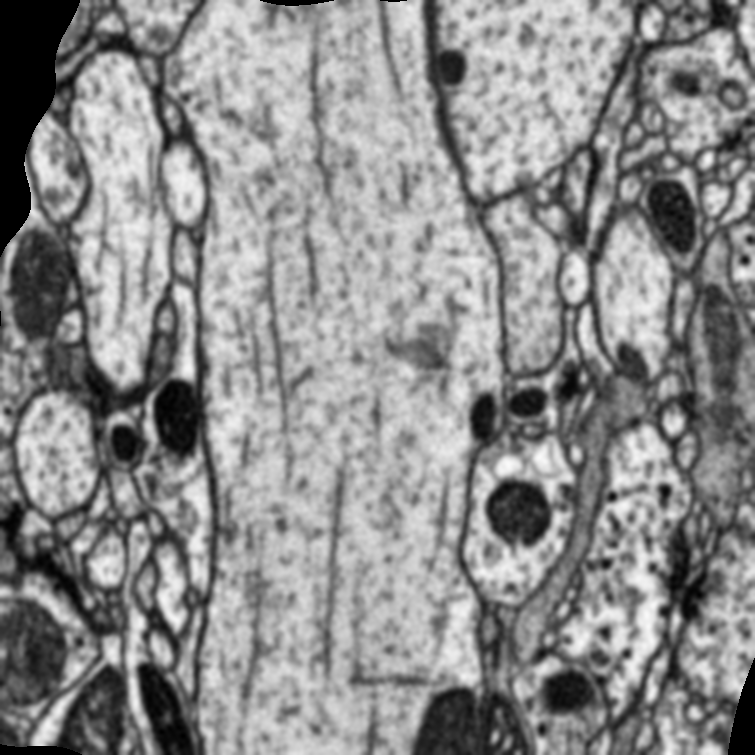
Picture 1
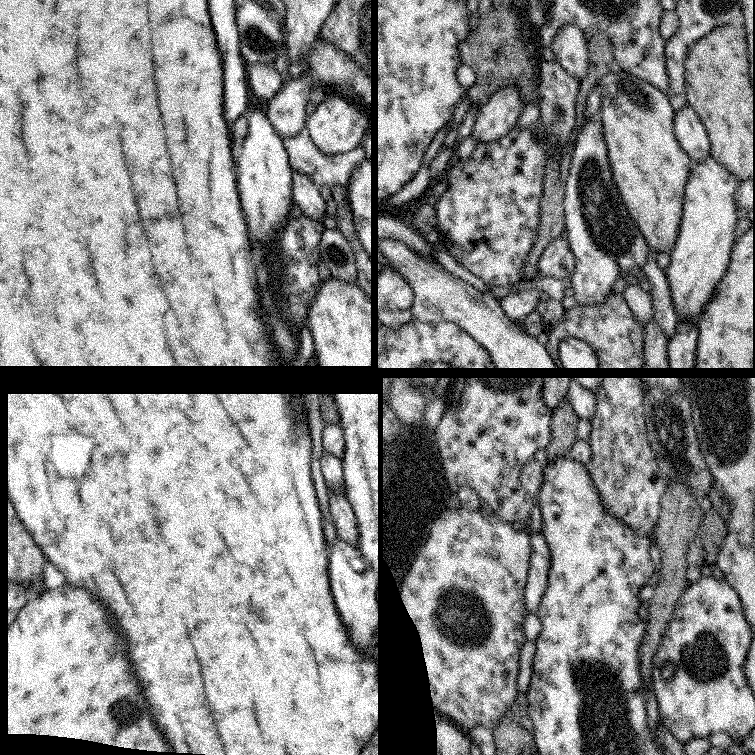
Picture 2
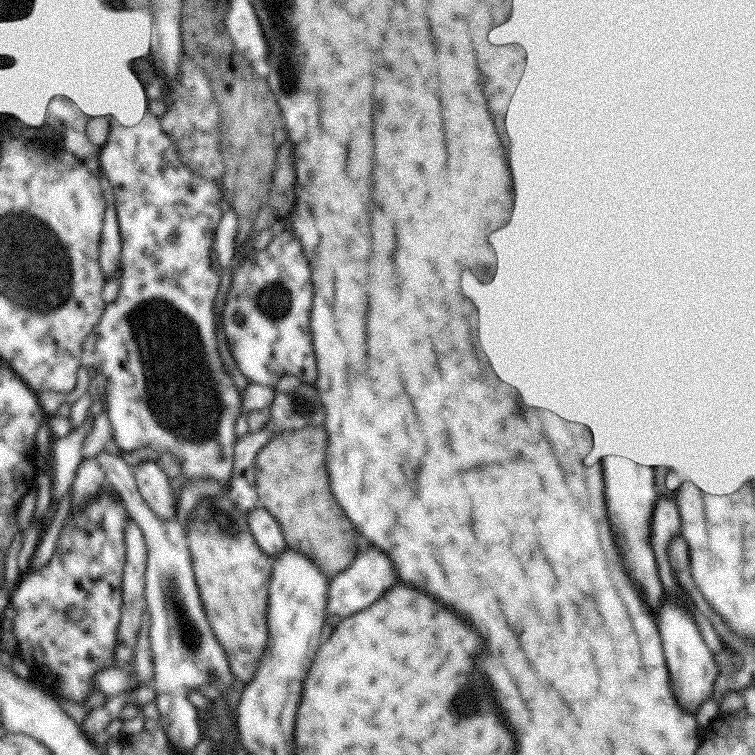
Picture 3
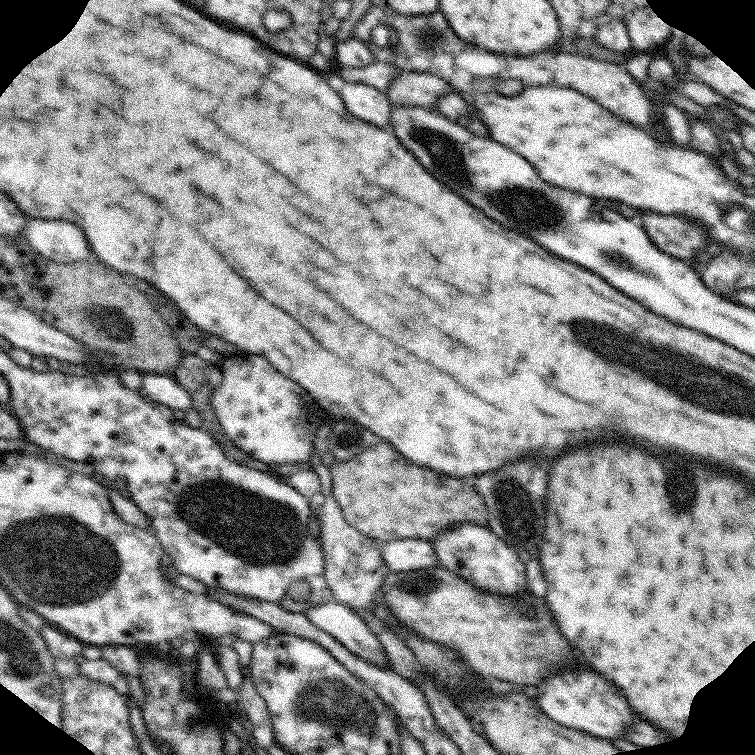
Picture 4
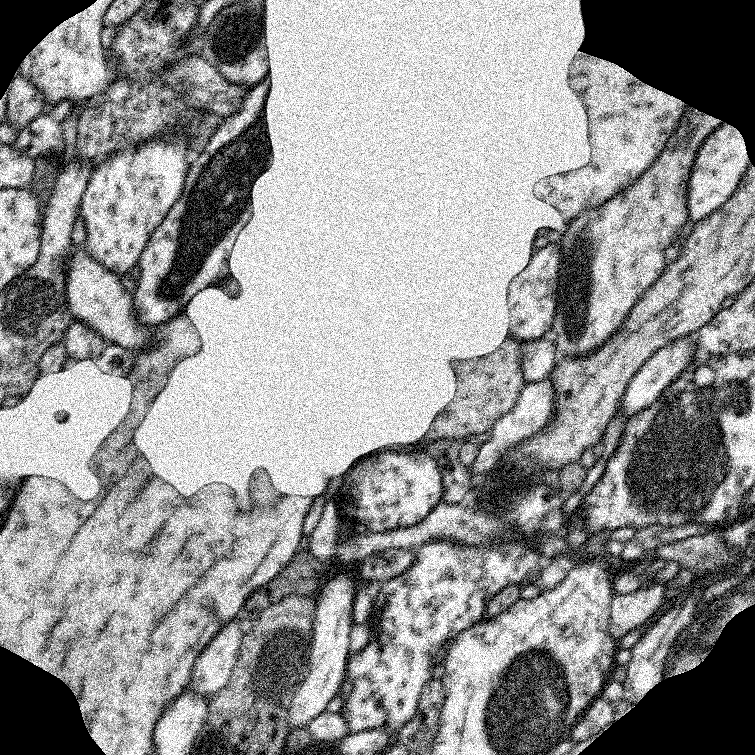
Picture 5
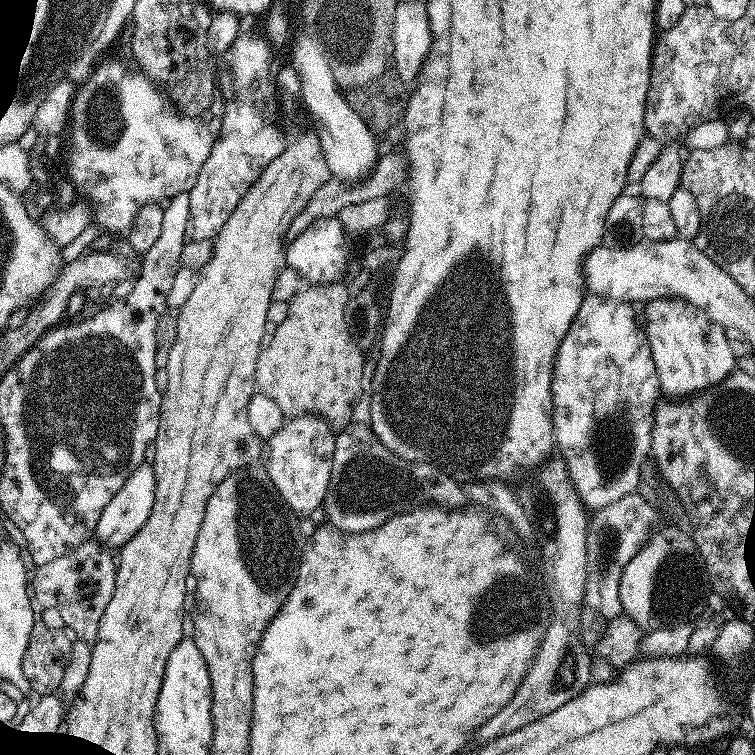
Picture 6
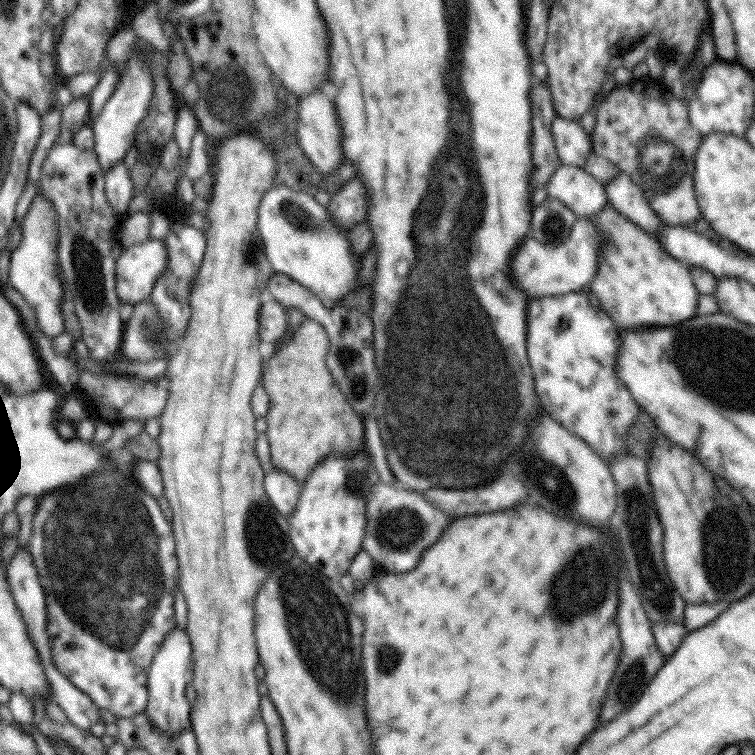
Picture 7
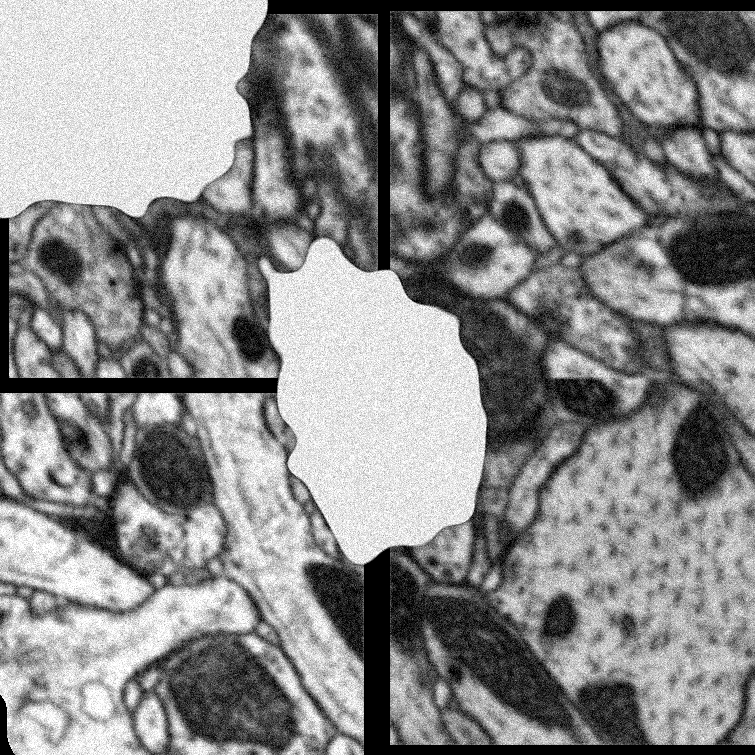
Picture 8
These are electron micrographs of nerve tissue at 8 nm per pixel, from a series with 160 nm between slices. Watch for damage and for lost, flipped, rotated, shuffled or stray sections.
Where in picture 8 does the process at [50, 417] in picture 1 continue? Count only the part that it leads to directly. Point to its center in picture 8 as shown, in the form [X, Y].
[638, 66]

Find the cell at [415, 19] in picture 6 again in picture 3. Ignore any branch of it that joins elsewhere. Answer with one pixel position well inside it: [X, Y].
[241, 23]

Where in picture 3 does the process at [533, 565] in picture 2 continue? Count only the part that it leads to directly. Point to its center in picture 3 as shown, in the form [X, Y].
[109, 251]

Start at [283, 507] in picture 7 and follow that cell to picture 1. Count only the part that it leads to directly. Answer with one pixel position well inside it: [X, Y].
[575, 278]

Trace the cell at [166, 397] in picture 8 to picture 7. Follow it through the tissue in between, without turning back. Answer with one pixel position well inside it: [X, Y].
[139, 266]

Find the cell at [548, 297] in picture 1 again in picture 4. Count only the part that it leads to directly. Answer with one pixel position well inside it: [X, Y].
[384, 498]

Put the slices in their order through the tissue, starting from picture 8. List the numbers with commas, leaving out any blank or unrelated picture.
8, 7, 6, 5, 4, 3, 2, 1

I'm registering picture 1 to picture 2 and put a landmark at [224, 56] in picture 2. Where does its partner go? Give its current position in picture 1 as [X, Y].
[189, 668]

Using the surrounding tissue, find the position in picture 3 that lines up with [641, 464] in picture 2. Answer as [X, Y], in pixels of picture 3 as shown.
[209, 112]

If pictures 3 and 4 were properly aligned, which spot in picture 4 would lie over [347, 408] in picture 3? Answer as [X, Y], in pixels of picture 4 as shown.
[380, 421]

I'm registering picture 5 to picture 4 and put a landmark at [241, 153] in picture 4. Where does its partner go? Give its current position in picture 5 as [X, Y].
[133, 501]

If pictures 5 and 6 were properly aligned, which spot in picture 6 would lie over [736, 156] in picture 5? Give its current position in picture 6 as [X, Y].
[173, 697]

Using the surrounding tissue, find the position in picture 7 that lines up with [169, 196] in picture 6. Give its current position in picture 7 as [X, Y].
[117, 321]

